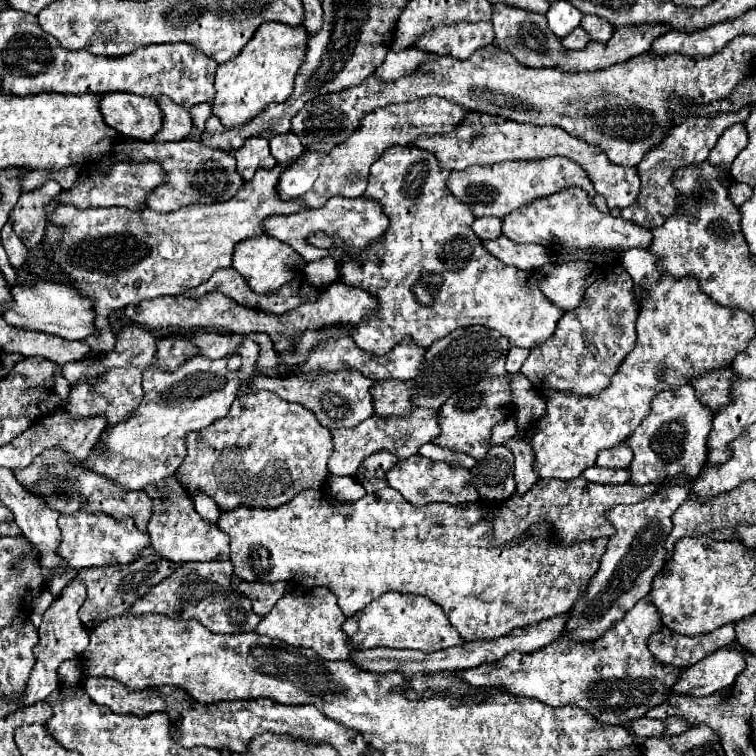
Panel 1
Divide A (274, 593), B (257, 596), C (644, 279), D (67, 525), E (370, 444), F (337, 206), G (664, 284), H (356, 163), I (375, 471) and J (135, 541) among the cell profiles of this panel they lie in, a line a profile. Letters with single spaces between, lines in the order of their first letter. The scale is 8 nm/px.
A B
C G
D J
E
F
H
I

